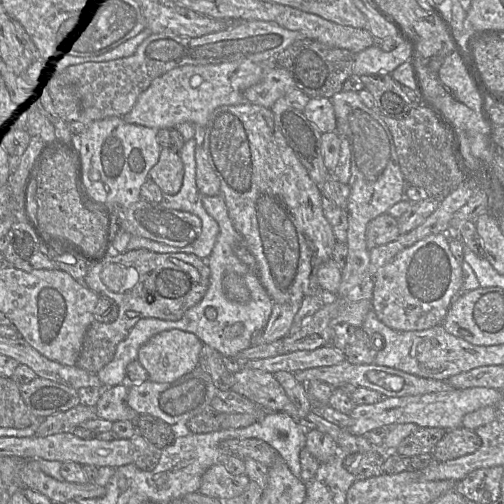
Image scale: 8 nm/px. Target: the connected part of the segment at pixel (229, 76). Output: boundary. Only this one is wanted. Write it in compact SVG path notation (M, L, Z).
M235 61L221 64L187 65L175 68L152 81L150 86L141 93L135 105L123 119L130 124L141 125L155 130L173 129L184 122L195 125L196 141L196 185L204 196L221 194L220 181L207 161L203 148L204 126L210 115L220 106L238 105L247 102L244 92L259 83L265 73L277 66L274 61L255 63L252 61Z

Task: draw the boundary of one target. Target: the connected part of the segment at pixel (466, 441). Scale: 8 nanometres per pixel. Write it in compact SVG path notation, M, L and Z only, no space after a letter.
M463 426L446 430L443 438L436 444L432 456L444 462L475 452L481 446L481 438L473 430Z

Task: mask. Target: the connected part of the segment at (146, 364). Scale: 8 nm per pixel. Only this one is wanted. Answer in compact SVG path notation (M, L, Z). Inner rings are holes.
M170 329L151 337L138 351L137 361L156 383L172 383L194 370L202 342L190 332Z

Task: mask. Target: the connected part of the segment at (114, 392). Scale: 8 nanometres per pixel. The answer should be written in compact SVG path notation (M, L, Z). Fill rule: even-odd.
M120 384L102 390L100 399L95 405L97 418L111 421L131 421L135 424L139 414L127 403L128 384Z

